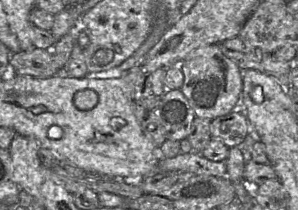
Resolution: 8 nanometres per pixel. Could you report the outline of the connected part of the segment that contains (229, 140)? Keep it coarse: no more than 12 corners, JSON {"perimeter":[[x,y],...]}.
{"perimeter":[[230,112],[211,121],[211,136],[229,148],[247,137],[248,119]]}

